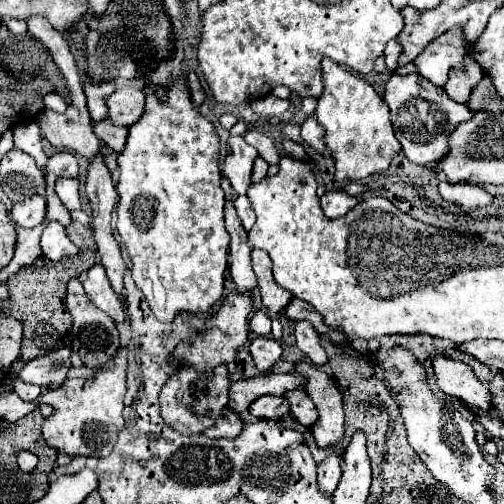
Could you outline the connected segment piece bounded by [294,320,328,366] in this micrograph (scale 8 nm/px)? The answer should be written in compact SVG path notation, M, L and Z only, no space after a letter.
M300 320L296 322L296 344L298 348L312 360L312 364L316 366L324 366L326 364L326 352L320 346L320 334L314 330L314 326L310 326L310 322Z

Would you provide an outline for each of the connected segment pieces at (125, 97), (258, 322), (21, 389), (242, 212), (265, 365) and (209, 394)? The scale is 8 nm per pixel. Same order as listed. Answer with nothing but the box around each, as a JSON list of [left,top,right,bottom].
[[108,80,144,126],[250,310,270,336],[14,378,42,400],[234,196,256,232],[250,338,282,374],[160,366,230,434]]

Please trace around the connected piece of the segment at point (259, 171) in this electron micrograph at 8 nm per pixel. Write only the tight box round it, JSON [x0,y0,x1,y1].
[252,158,268,184]

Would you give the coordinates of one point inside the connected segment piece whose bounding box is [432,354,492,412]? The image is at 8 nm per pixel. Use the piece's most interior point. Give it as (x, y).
(455, 378)

